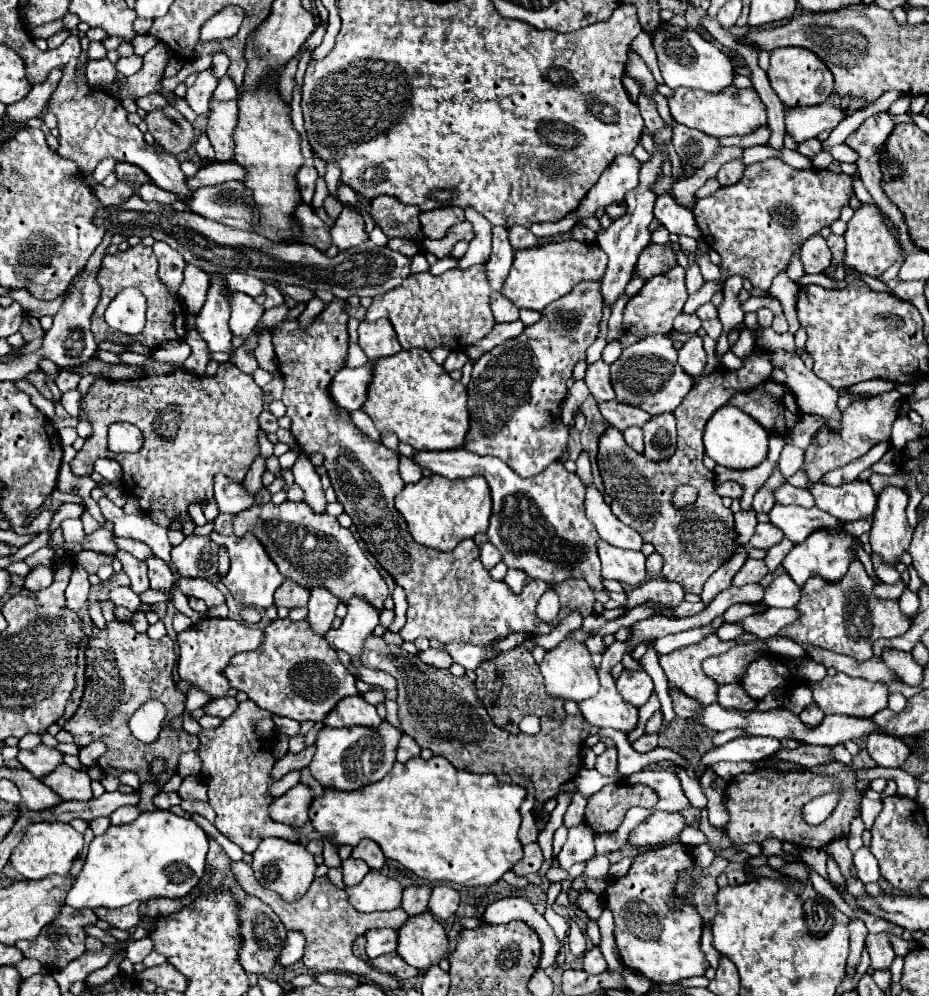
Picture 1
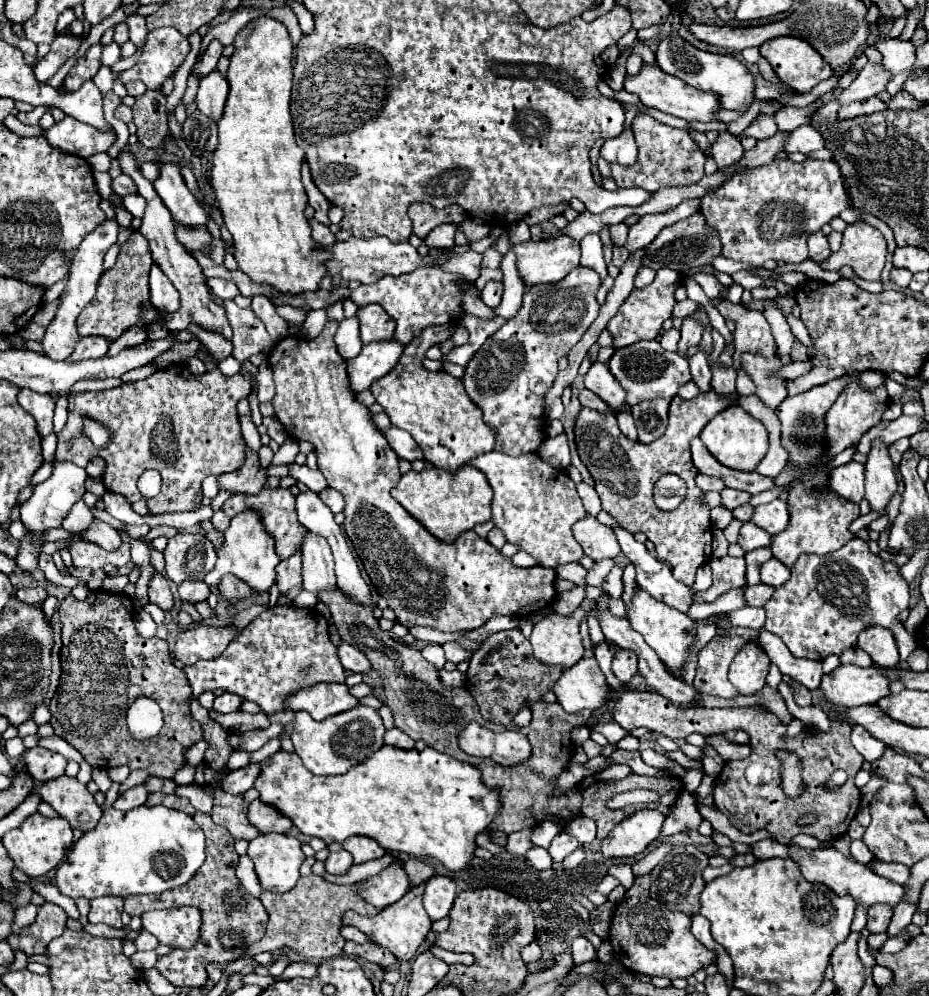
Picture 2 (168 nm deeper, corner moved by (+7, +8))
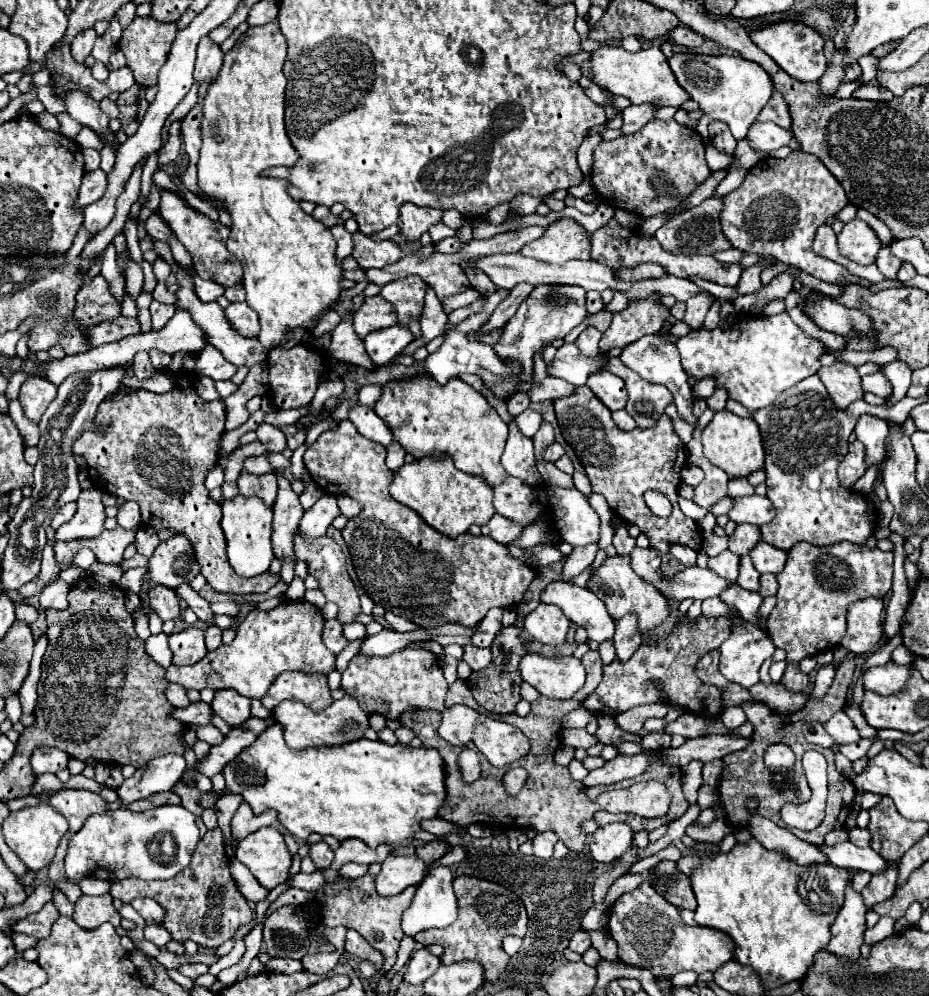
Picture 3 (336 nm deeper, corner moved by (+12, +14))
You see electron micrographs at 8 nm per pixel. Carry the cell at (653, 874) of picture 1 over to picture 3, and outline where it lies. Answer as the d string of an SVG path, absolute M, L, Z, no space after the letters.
M644 882L636 890L622 894L610 908L608 932L618 944L618 958L624 964L650 970L656 978L670 978L682 970L716 972L734 958L732 938L716 928L688 926L682 922L678 908L666 902L656 890Z

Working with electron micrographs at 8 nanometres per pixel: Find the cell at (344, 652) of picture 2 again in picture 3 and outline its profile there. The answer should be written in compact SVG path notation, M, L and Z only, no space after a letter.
M334 618L334 620L324 620L324 630L322 630L322 642L326 644L326 648L330 648L334 654L340 654L348 640L342 636L342 624Z

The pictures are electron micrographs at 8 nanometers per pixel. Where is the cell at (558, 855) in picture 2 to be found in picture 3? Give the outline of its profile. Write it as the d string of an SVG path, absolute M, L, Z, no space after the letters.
M540 832L540 834L536 834L536 838L532 840L534 856L544 858L544 860L552 858L552 848L554 848L556 842L558 842L558 838L556 838L554 832Z

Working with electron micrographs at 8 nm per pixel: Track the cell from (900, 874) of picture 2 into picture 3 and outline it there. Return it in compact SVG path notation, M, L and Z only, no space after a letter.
M842 842L842 844L834 844L834 846L822 844L818 848L828 858L828 862L832 862L834 866L840 866L840 868L866 870L870 874L882 872L886 868L886 860L880 858L880 854L876 854L870 846L860 848L852 842Z

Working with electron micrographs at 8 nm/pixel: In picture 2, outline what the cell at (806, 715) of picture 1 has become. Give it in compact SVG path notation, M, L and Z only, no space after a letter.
M795 684L795 690L793 690L793 698L799 706L811 706L811 692L801 686L801 684Z

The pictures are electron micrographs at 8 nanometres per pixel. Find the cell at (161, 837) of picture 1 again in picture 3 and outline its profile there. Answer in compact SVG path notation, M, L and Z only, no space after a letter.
M160 806L146 812L132 812L128 808L110 810L102 814L94 814L86 820L86 824L70 838L68 854L66 854L66 876L80 880L84 876L96 876L106 880L124 880L124 878L144 878L144 880L168 880L174 878L180 870L190 864L192 852L198 844L198 826L196 816L182 806Z

